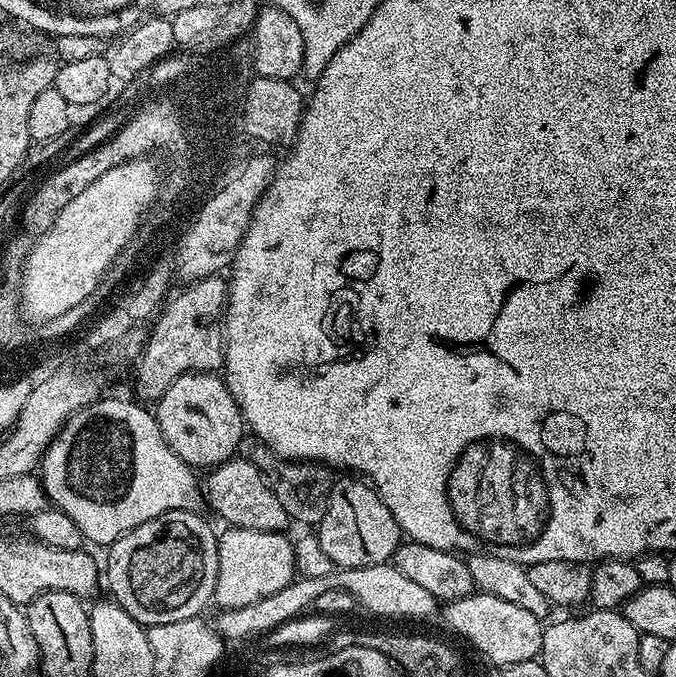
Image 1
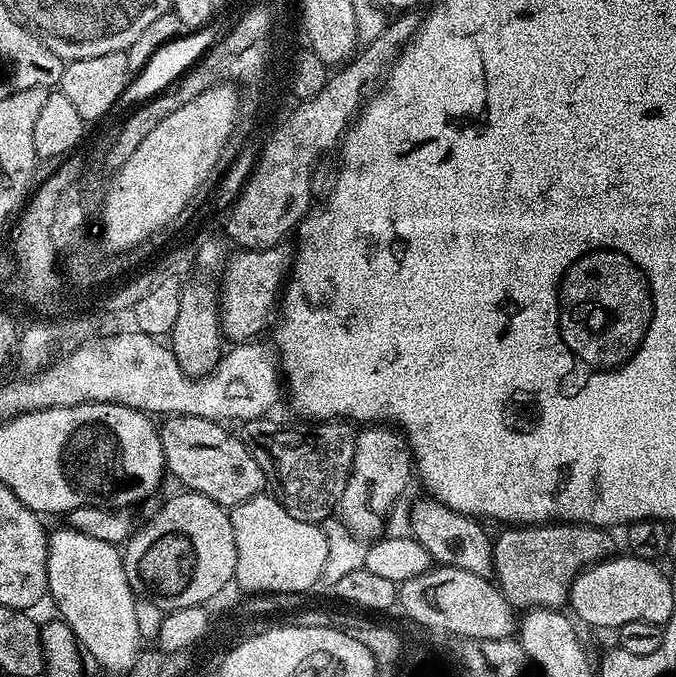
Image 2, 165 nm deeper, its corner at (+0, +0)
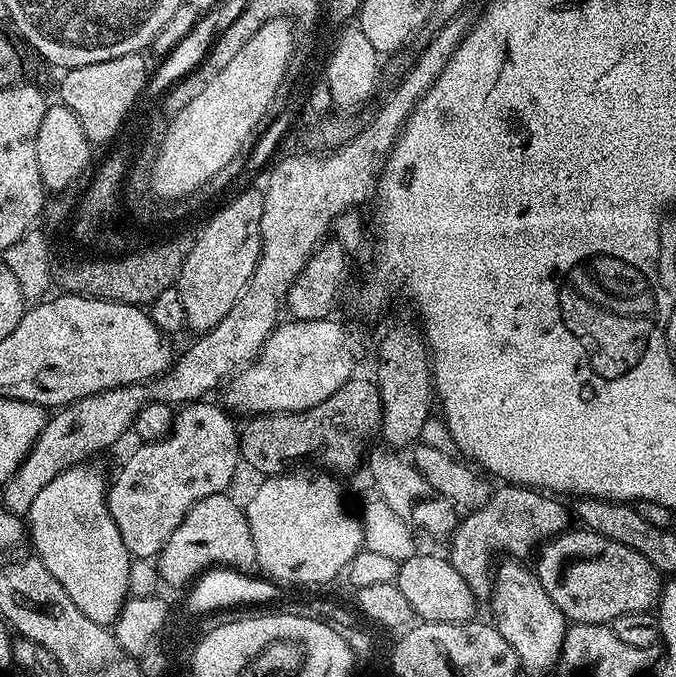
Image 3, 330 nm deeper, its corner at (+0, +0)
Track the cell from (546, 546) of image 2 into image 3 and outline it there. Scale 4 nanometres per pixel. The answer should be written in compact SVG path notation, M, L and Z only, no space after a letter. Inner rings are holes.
M505 483L503 486L504 488L498 489L498 487L491 493L491 496L487 503L483 505L481 508L476 508L472 511L469 511L467 515L465 515L463 519L457 523L455 530L453 530L452 535L450 539L447 541L448 544L448 552L446 551L446 558L449 562L452 563L454 566L454 570L458 570L458 574L462 574L462 582L466 582L466 586L470 586L470 590L474 593L474 595L477 598L477 601L480 602L488 602L491 601L492 599L492 586L494 583L494 559L492 560L492 552L504 552L500 554L507 554L509 557L512 558L528 558L524 556L531 557L533 553L537 551L543 545L545 542L549 541L552 539L554 536L559 536L560 533L569 531L570 524L568 524L568 516L570 520L570 508L568 505L568 508L564 504L559 504L557 497L552 494L545 494L535 488L526 488L518 484L510 484L510 483Z

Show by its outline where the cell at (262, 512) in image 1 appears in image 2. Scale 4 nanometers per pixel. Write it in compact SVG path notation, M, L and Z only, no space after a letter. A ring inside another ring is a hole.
M169 415L163 425L159 425L160 441L162 442L162 454L164 455L164 467L181 480L183 487L189 492L197 492L222 507L231 510L235 504L246 502L250 498L261 495L265 491L264 471L254 462L254 458L246 450L243 440L232 436L227 432L223 423L198 418L197 416Z

